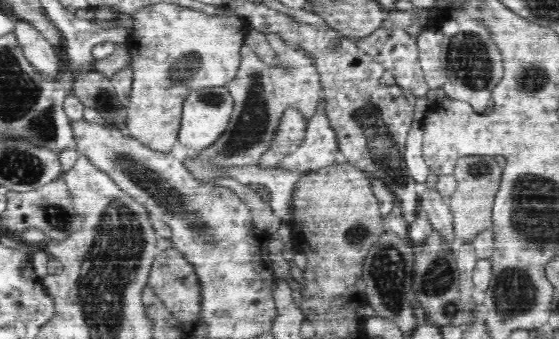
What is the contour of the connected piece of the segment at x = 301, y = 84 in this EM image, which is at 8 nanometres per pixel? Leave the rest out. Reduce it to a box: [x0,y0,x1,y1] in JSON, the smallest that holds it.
[184,34,323,184]

